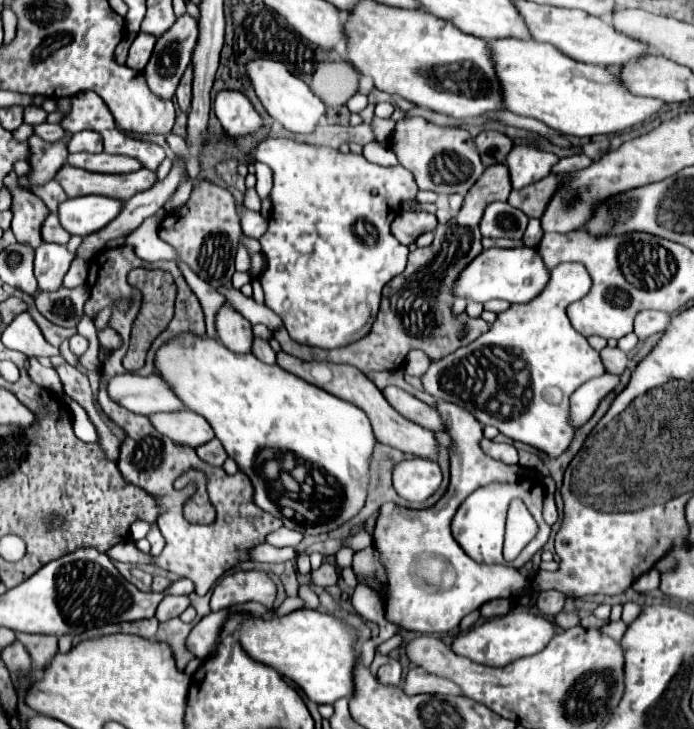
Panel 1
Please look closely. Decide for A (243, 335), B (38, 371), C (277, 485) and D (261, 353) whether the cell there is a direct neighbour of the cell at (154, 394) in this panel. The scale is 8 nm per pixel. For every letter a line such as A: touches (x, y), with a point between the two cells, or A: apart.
A: apart
B: apart
C: touches (172, 391)
D: apart

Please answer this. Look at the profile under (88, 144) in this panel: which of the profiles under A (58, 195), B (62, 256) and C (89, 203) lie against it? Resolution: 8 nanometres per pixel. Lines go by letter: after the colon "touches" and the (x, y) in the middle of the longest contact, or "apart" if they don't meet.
A: apart
B: apart
C: apart

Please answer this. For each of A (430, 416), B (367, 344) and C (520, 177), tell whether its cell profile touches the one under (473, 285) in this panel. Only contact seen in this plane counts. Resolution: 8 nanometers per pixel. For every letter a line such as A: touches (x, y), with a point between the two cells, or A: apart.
A: apart
B: touches (462, 271)
C: apart

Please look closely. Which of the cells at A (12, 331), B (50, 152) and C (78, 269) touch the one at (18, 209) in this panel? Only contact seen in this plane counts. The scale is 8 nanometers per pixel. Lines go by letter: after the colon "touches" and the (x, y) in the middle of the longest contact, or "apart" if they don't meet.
A: apart
B: touches (21, 186)
C: apart

